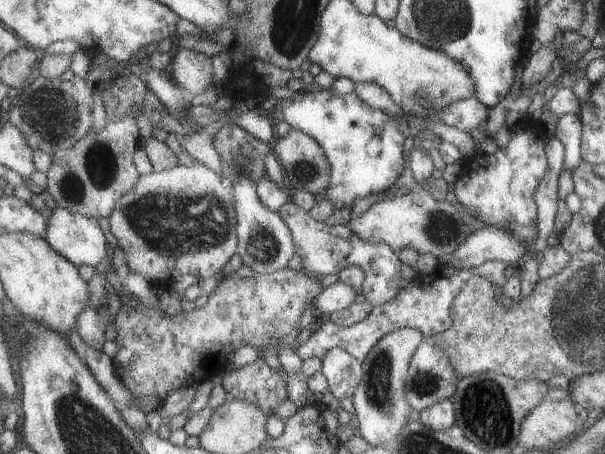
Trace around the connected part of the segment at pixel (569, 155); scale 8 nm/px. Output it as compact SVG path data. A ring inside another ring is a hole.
M562 116L556 120L554 126L553 138L556 138L562 148L564 155L562 156L562 170L572 172L578 164L580 164L579 139L580 121L574 116Z

